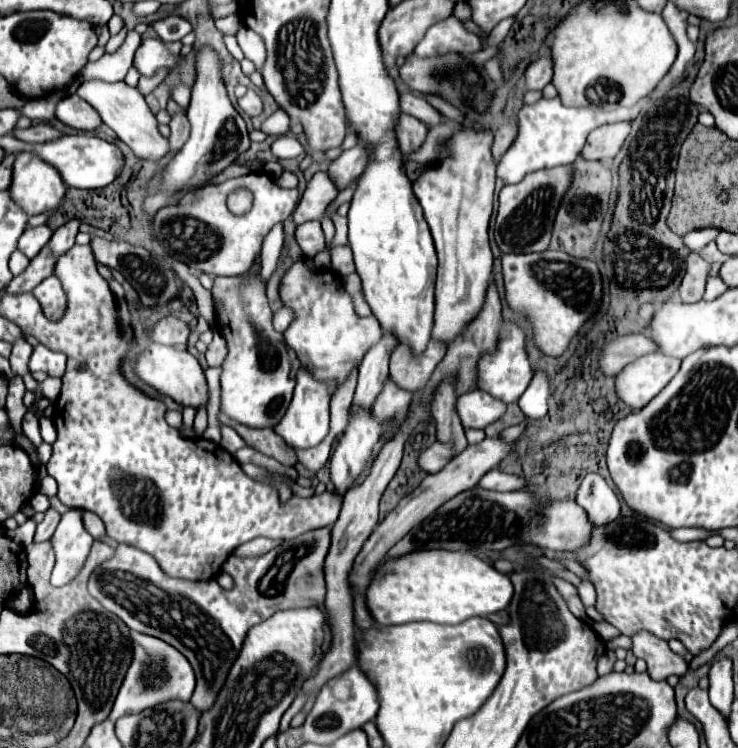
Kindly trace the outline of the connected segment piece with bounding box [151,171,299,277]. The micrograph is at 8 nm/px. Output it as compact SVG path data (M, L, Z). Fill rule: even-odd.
M253 171L219 185L209 185L197 193L189 193L179 205L163 207L155 215L151 231L157 245L175 261L183 261L191 269L209 275L237 277L245 275L253 267L269 231L277 223L287 221L287 217L295 211L297 201L299 189L283 189L265 171ZM235 189L247 189L253 193L253 207L243 215L233 215L227 207L227 197Z

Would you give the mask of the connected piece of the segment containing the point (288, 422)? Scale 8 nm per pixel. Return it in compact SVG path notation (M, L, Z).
M299 367L293 401L291 401L285 417L281 419L281 423L275 427L275 433L279 437L283 437L287 445L291 445L295 449L307 449L307 447L319 445L329 433L329 401L331 401L335 389L337 389L335 381L329 381L329 383L315 381L315 377L305 367Z

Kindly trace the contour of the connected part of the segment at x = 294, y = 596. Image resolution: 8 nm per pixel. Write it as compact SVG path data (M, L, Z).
M321 527L315 531L307 531L295 539L283 541L279 547L271 549L269 553L255 557L255 559L243 559L230 555L223 564L226 572L233 577L233 587L229 591L223 591L215 579L211 581L183 581L183 579L171 579L167 577L155 559L147 555L145 551L139 551L131 545L117 545L115 555L101 563L95 573L91 573L87 589L107 611L123 619L123 623L129 629L135 629L139 633L147 633L153 637L159 637L179 649L187 661L191 663L197 687L193 691L191 703L197 711L205 713L211 709L215 699L219 697L219 691L227 679L227 671L231 669L231 663L235 663L247 631L261 623L263 619L269 619L273 613L293 607L315 607L325 601L325 575L323 575L323 563L327 557L327 551L331 547L331 527Z

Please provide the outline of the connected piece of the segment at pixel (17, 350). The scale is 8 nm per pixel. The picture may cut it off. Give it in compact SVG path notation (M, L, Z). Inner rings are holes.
M17 339L13 343L13 353L11 353L9 361L11 361L11 369L15 371L15 375L23 377L27 373L27 361L31 357L31 351L33 351L33 347L25 339Z

